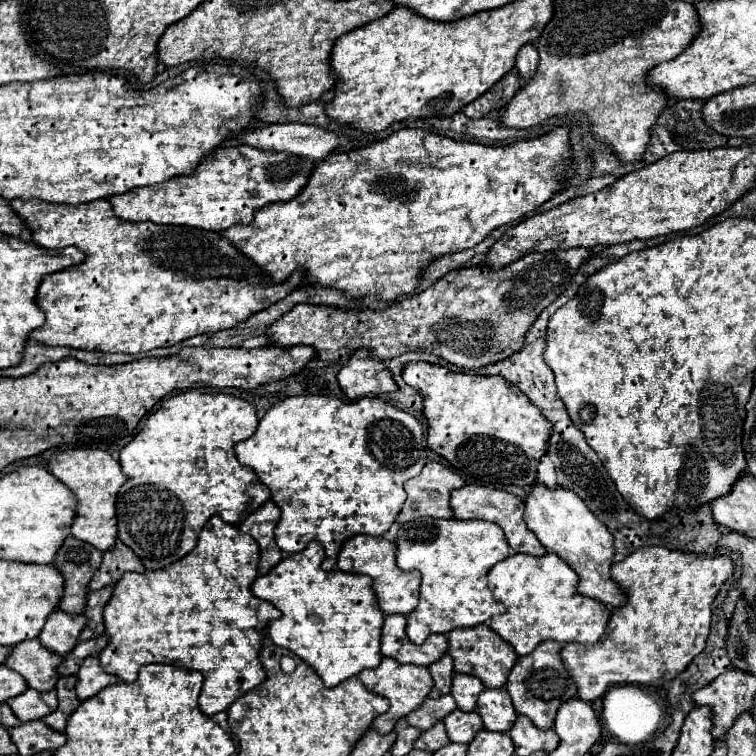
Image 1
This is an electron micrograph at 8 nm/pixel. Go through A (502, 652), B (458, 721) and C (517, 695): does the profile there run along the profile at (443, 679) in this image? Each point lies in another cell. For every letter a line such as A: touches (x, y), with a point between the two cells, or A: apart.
A: touches (452, 661)
B: apart
C: apart

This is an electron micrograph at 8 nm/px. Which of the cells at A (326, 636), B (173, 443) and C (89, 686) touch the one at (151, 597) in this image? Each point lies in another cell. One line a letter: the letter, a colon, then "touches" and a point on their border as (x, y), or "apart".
A: touches (268, 602)
B: touches (196, 541)
C: touches (105, 670)

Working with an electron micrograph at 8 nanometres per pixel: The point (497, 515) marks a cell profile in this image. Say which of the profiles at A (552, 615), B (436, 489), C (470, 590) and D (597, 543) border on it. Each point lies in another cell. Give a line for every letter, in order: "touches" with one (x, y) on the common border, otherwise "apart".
A: touches (529, 554)
B: touches (449, 499)
C: touches (490, 522)
D: touches (531, 530)

